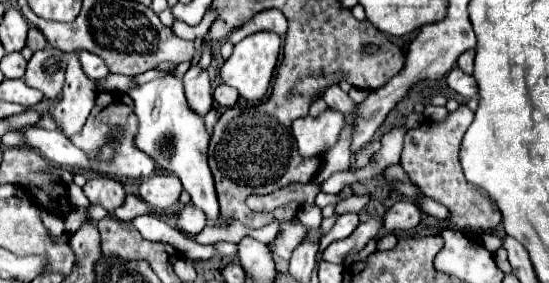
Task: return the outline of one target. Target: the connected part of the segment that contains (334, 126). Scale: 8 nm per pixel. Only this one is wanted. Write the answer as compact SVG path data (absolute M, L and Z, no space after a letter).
M327 110L319 118L305 116L301 120L295 120L293 136L299 144L301 156L309 158L309 156L325 154L337 142L337 136L339 136L341 128L345 126L343 118L345 116L341 116L339 112Z

